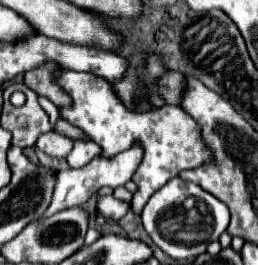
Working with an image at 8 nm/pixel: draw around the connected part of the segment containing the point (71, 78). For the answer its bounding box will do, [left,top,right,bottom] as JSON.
[58,70,210,214]

